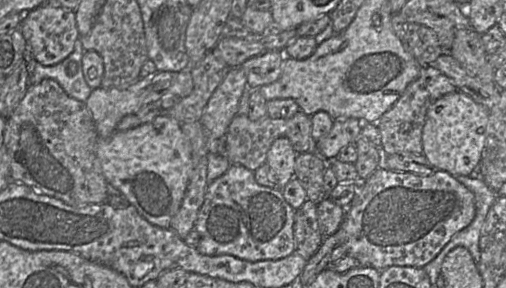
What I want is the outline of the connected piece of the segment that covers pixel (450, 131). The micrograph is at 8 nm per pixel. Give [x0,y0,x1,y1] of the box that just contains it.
[422,90,489,176]

